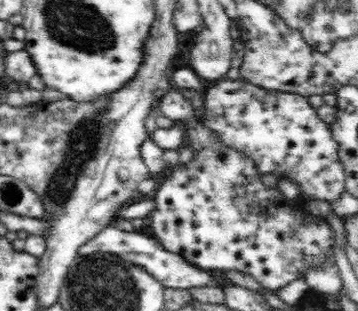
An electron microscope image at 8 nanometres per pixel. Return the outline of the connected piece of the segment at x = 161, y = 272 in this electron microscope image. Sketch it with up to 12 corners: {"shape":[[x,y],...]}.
{"shape":[[106,226],[78,247],[79,258],[118,254],[165,288],[235,284],[199,269],[140,231]]}

